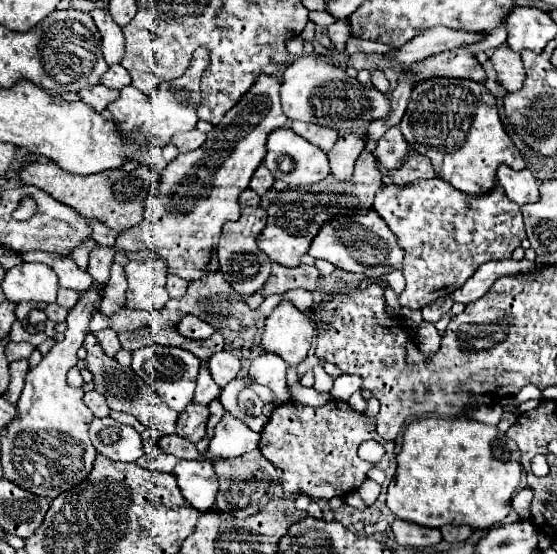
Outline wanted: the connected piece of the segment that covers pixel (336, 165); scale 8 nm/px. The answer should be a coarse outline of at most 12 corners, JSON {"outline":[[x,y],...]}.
{"outline":[[343,135],[327,153],[339,181],[353,177],[365,135]]}

